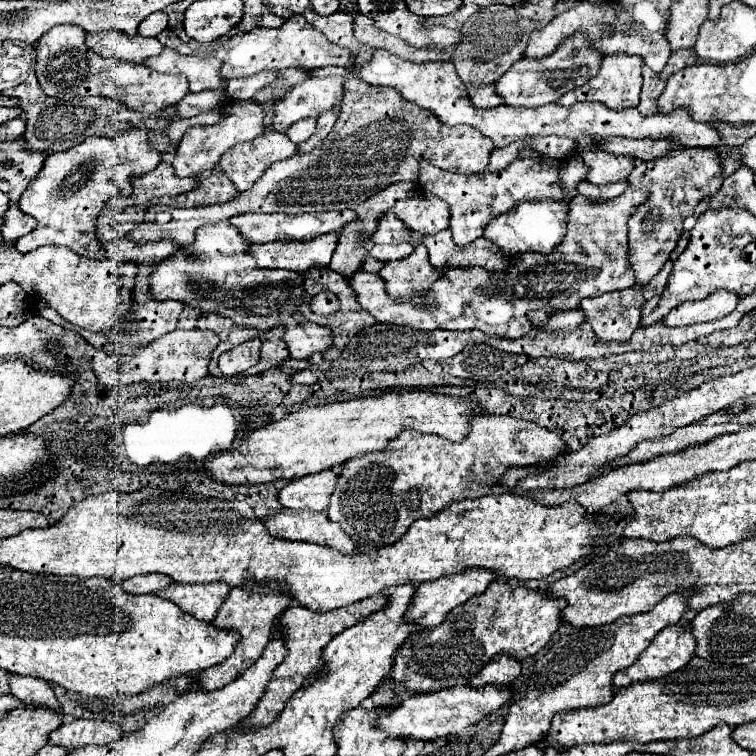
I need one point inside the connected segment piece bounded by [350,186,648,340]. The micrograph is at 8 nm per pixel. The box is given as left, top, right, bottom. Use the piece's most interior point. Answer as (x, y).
(592, 259)

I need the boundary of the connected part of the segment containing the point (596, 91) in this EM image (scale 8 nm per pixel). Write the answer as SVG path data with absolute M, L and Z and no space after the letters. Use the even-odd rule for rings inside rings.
M616 54L616 56L604 56L598 74L594 76L594 80L588 80L584 86L574 88L572 92L566 92L558 102L562 106L570 106L576 102L584 102L584 100L594 100L594 102L602 102L612 110L624 110L624 108L636 108L638 106L638 96L640 96L640 86L642 86L642 74L640 74L640 66L642 66L642 58L640 56L624 56L624 54Z

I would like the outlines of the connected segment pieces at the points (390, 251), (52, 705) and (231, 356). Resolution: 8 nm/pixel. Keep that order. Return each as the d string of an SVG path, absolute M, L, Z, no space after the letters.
M402 242L402 244L376 244L376 246L370 250L370 254L372 254L376 260L390 262L390 260L406 258L412 250L414 250L414 246L408 244L408 242Z
M12 676L10 678L12 694L32 708L48 708L60 712L60 704L48 682L32 676Z
M252 338L228 352L224 352L218 360L218 366L220 366L220 372L224 376L234 376L234 374L240 374L244 370L248 370L250 366L254 366L260 358L260 346L262 346L262 340L260 338Z

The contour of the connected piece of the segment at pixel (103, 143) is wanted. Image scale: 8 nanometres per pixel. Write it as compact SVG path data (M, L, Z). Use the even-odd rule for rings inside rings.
M144 128L124 132L118 138L94 136L88 138L66 152L50 154L38 172L38 176L30 182L36 186L32 192L24 192L20 198L20 210L38 220L36 228L18 238L18 252L32 252L46 244L68 246L80 256L88 258L104 258L102 244L96 240L96 218L104 204L114 196L130 196L128 184L132 176L150 172L156 164L162 162L164 152L156 152L152 144L148 144L148 132Z

